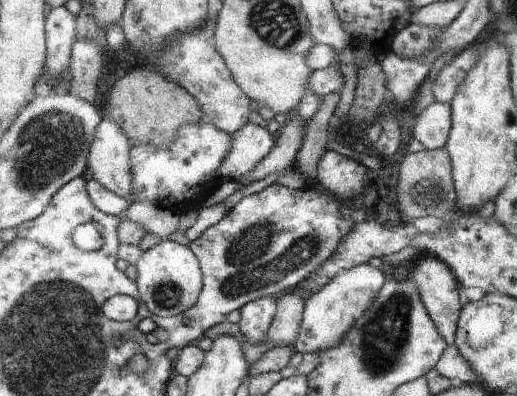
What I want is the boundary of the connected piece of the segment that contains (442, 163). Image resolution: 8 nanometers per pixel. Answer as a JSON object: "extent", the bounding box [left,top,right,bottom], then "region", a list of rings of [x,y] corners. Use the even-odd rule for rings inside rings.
{"extent":[396,148,456,219],"region":[[[446,148],[407,153],[400,159],[396,186],[397,202],[405,219],[447,217],[456,212],[454,166]]]}

